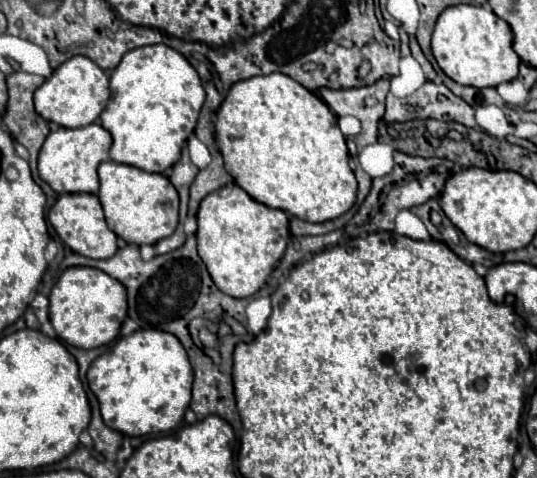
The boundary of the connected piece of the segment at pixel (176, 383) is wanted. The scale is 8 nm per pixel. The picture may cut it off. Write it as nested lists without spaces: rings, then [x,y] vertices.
[[[147,328],[147,330],[137,330],[129,336],[119,338],[113,348],[103,352],[91,364],[91,368],[87,372],[87,380],[99,400],[101,416],[103,416],[105,424],[109,428],[129,434],[129,436],[143,436],[143,434],[159,434],[159,432],[173,430],[181,422],[181,418],[191,402],[193,370],[191,370],[183,344],[173,334]]]

